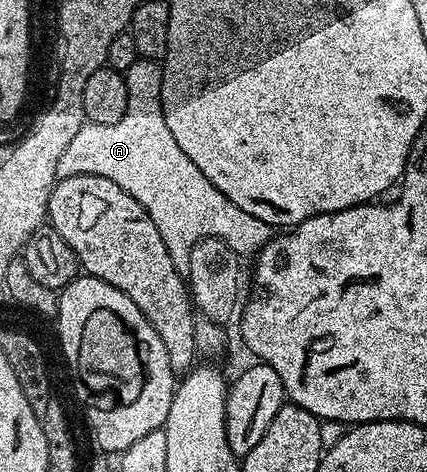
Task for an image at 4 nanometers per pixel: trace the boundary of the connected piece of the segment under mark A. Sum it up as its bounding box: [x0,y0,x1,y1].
[56,58,272,274]

